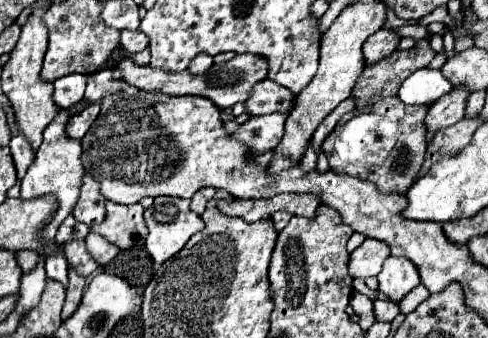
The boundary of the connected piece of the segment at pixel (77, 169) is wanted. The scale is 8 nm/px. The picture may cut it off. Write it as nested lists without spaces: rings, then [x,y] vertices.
[[[62,110],[44,130],[44,140],[36,152],[36,158],[34,162],[30,164],[26,176],[22,178],[22,188],[20,188],[20,198],[22,200],[32,200],[32,198],[40,198],[40,196],[54,196],[56,202],[58,202],[58,208],[52,216],[52,220],[38,232],[38,240],[42,246],[50,246],[54,244],[54,236],[56,236],[56,230],[58,226],[72,214],[74,206],[76,206],[76,200],[78,200],[78,190],[80,190],[80,184],[82,184],[82,176],[84,176],[84,168],[80,164],[80,154],[82,154],[82,148],[80,148],[80,142],[76,140],[68,140],[64,136],[64,126],[68,122],[68,112]]]

